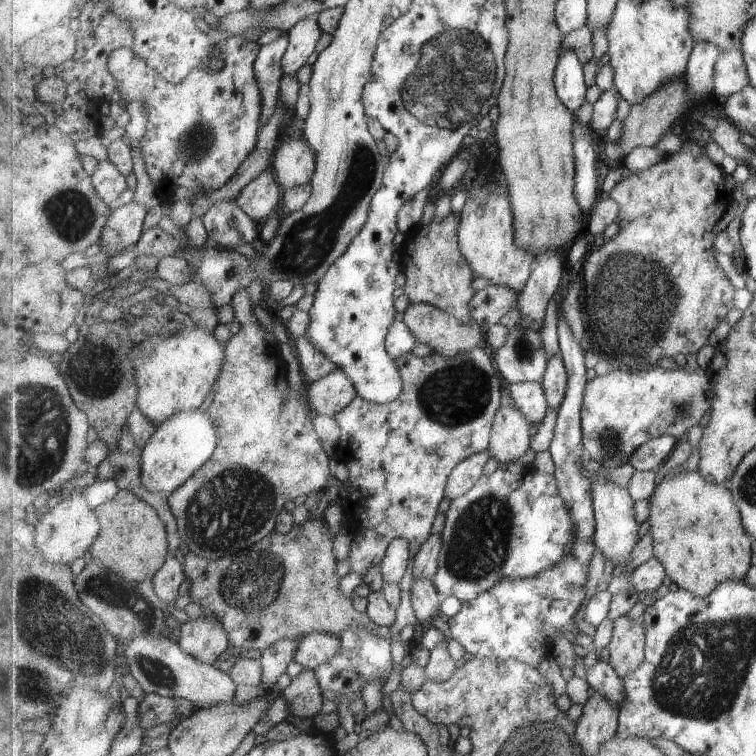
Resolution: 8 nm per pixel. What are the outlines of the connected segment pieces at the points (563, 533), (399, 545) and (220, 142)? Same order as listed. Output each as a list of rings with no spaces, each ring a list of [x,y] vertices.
[[[502,464],[499,465],[493,474],[483,476],[467,494],[451,501],[445,517],[441,533],[443,550],[433,584],[441,594],[456,597],[462,603],[479,598],[503,582],[504,578],[537,578],[545,570],[555,568],[577,538],[577,524],[571,510],[567,510],[555,474],[545,474],[531,466],[513,474]]]
[[[397,538],[391,542],[384,562],[381,562],[380,573],[384,582],[399,584],[411,566],[411,542]]]
[[[232,35],[215,46],[215,54],[224,62],[221,70],[213,70],[209,64],[197,66],[183,82],[173,85],[165,81],[145,60],[137,57],[132,49],[121,48],[109,58],[108,68],[117,82],[116,97],[128,105],[141,100],[149,114],[149,126],[145,137],[137,144],[146,163],[146,173],[156,185],[161,203],[174,205],[187,200],[195,203],[201,194],[223,188],[237,174],[259,143],[259,132],[264,124],[264,95],[257,82],[256,60],[262,47],[243,35]]]

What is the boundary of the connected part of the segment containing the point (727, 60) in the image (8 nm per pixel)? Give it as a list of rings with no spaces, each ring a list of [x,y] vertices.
[[[725,50],[715,66],[714,97],[727,100],[750,85],[742,50]]]

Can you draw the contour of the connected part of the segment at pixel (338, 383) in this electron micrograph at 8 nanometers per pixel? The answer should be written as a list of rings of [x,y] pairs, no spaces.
[[[342,369],[308,385],[309,402],[316,414],[335,417],[358,398],[353,380]]]

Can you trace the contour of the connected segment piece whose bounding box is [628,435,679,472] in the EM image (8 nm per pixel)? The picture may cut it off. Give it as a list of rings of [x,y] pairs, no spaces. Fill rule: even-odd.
[[[670,435],[655,438],[653,441],[641,446],[633,454],[633,457],[629,458],[628,462],[635,470],[648,472],[664,464],[671,452],[676,448],[678,442],[677,439]]]

